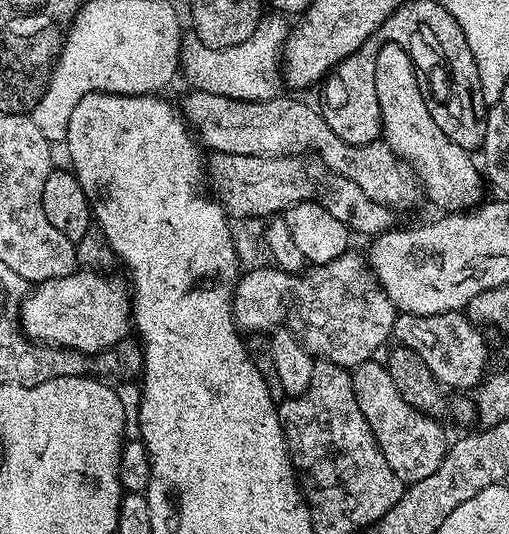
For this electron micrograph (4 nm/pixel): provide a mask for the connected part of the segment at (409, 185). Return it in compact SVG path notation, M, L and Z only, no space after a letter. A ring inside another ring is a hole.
M191 90L184 96L184 101L179 101L178 107L185 120L194 129L199 143L205 149L212 152L229 152L239 156L258 156L261 154L279 154L291 156L293 154L304 154L309 148L312 152L320 155L319 163L323 167L333 171L337 176L345 176L354 186L358 186L370 198L379 204L387 204L393 210L408 208L422 200L422 185L416 173L412 171L409 164L400 161L390 150L390 146L383 142L375 142L366 145L348 145L334 134L334 131L327 125L321 113L310 105L303 104L300 100L262 100L252 102L250 100L230 100L226 96Z

